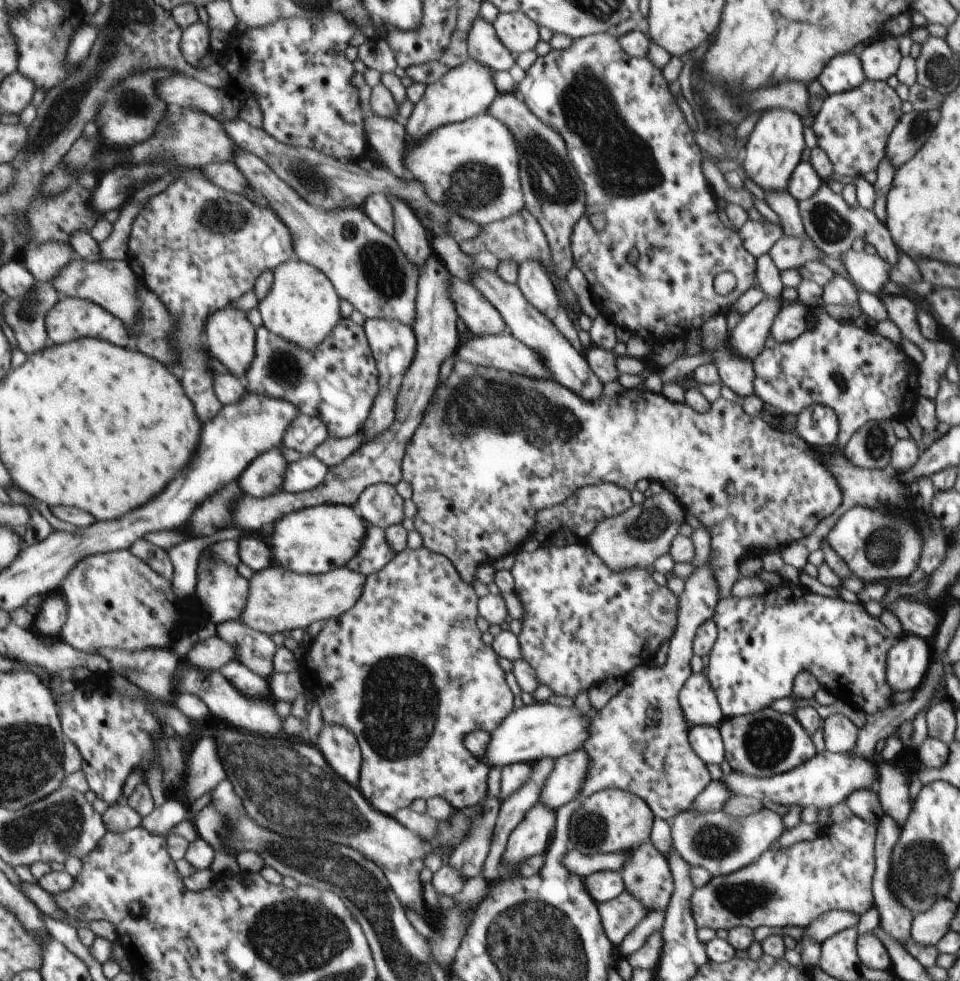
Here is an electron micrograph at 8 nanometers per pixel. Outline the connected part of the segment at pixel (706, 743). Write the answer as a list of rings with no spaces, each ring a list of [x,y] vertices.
[[[693,725],[689,742],[706,765],[720,765],[725,759],[724,742],[717,726]]]

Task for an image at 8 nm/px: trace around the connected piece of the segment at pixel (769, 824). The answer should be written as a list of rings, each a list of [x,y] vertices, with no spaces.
[[[763,807],[750,816],[730,816],[724,810],[681,812],[671,821],[673,848],[692,867],[702,867],[714,876],[728,876],[761,858],[785,831],[785,819]]]

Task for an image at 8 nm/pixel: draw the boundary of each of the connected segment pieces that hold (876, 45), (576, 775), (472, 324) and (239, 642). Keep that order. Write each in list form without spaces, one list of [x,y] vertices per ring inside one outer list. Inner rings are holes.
[[[886,36],[867,44],[859,58],[868,81],[886,81],[898,72],[902,57],[897,37]]]
[[[584,747],[555,759],[554,770],[540,790],[540,802],[550,810],[557,810],[572,802],[582,792],[588,768],[590,756]]]
[[[450,275],[450,300],[466,325],[469,335],[500,335],[507,328],[505,319],[471,282]]]
[[[241,621],[222,623],[219,625],[219,635],[229,639],[238,646],[239,659],[264,678],[271,679],[276,673],[276,666],[272,662],[277,653],[276,642],[272,635],[252,629]]]

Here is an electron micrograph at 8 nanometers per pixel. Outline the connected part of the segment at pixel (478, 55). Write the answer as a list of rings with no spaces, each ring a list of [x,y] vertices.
[[[481,16],[474,19],[468,32],[467,51],[469,58],[494,71],[509,71],[517,62],[516,56],[498,38],[493,24]]]

